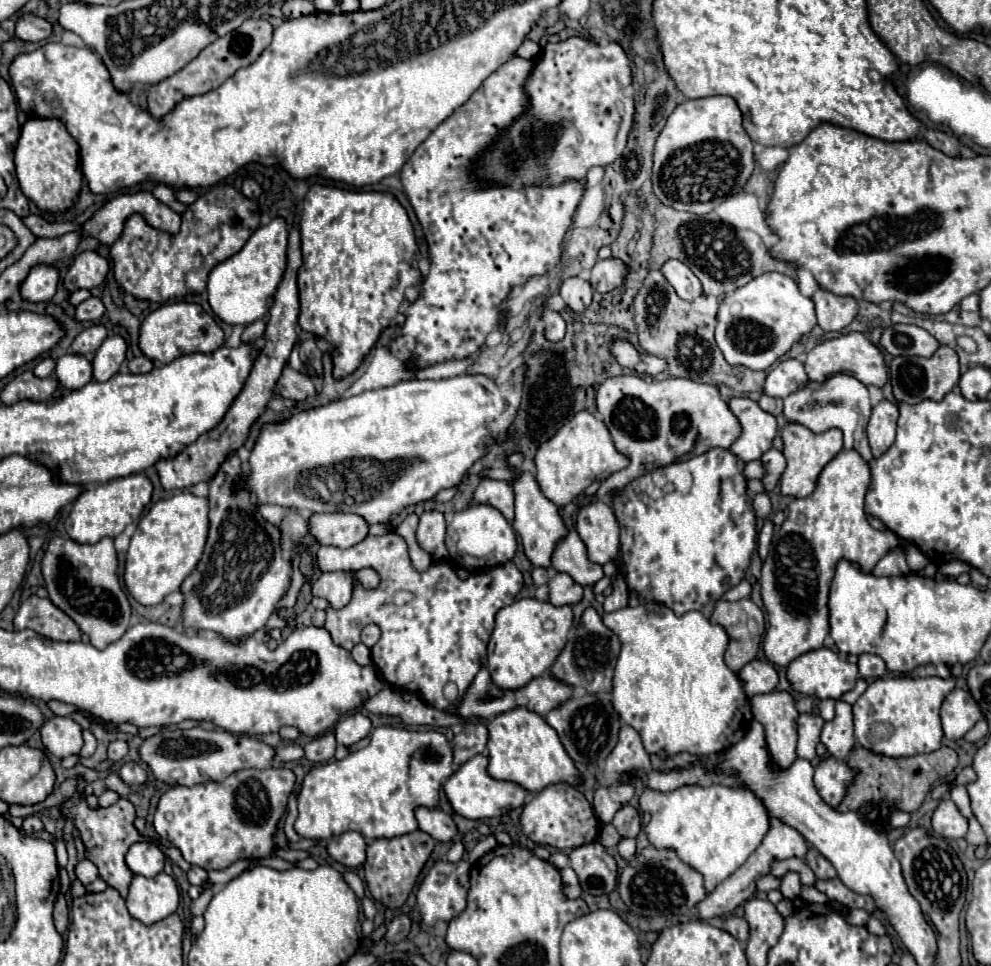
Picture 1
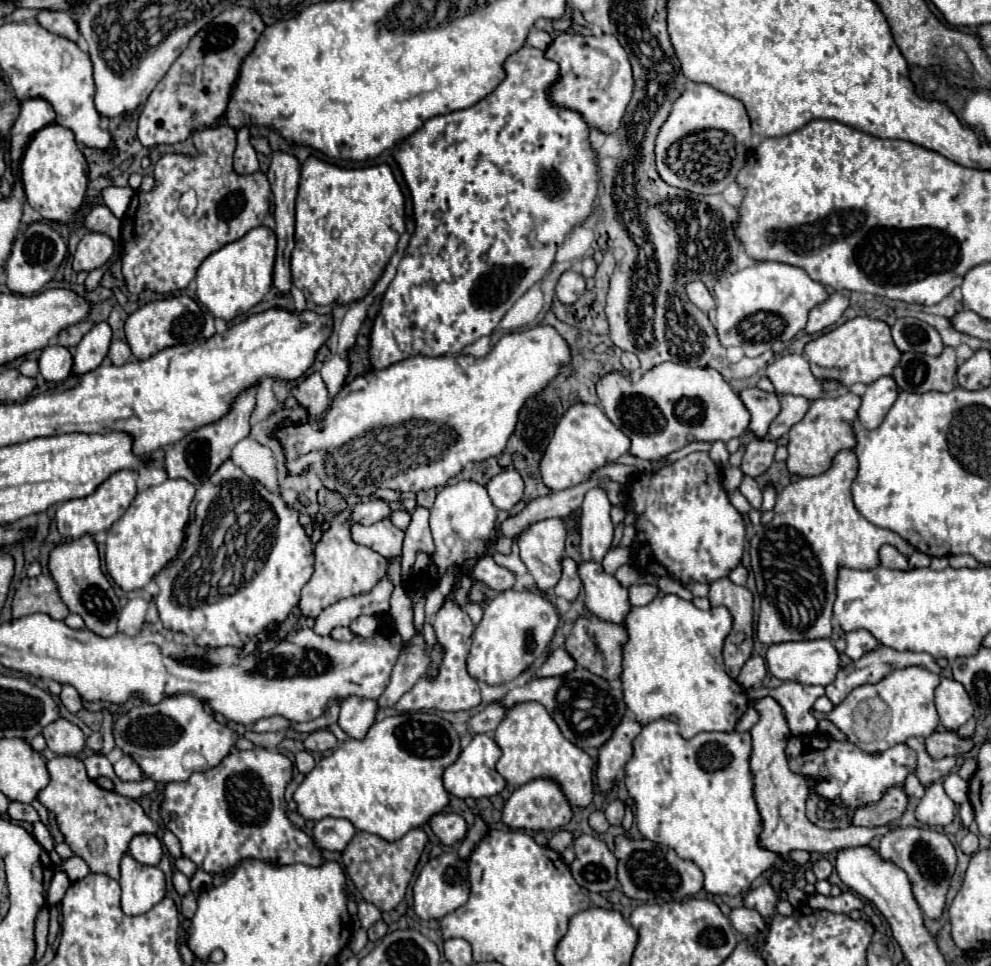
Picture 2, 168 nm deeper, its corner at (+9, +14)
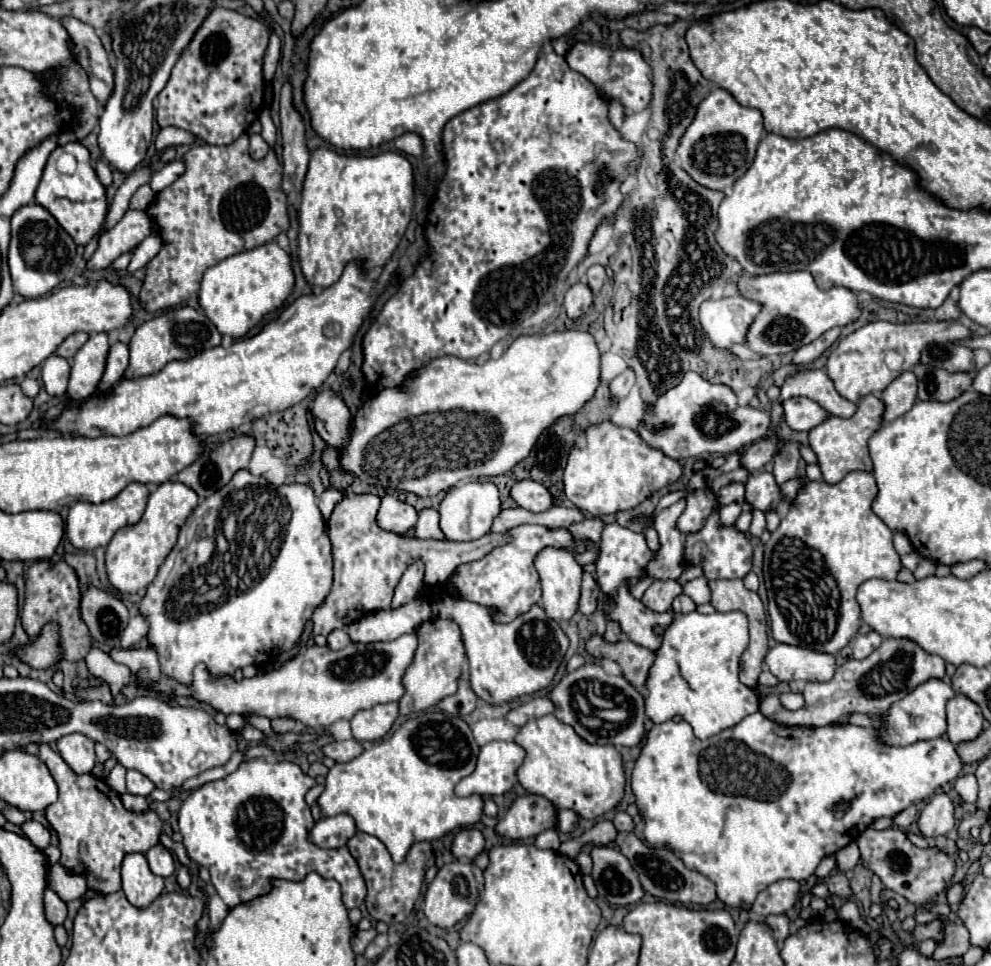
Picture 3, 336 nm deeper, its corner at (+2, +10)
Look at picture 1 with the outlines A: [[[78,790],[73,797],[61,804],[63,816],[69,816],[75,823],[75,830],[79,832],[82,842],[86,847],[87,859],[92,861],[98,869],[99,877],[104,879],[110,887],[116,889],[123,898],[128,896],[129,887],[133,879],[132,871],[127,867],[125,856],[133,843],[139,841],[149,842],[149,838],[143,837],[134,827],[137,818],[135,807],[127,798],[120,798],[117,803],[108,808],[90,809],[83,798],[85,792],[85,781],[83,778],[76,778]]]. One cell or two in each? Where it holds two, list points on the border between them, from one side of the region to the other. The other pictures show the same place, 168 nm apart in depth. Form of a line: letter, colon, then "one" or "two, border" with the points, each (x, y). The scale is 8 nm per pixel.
A: one

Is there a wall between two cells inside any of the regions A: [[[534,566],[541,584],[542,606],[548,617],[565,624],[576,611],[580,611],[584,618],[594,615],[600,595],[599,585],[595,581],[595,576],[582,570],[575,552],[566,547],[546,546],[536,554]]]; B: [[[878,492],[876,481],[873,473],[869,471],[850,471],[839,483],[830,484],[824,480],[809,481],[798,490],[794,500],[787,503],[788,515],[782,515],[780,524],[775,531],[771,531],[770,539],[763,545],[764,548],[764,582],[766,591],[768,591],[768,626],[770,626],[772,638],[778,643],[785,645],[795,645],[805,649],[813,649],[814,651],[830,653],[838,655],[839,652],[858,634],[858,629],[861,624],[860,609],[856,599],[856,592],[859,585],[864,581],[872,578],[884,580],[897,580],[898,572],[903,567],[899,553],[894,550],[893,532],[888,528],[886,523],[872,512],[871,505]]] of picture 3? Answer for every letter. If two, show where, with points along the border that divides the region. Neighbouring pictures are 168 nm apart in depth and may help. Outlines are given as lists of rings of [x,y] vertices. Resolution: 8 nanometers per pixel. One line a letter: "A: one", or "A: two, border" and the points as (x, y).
A: two, border (583, 571), (580, 580), (577, 610)
B: one

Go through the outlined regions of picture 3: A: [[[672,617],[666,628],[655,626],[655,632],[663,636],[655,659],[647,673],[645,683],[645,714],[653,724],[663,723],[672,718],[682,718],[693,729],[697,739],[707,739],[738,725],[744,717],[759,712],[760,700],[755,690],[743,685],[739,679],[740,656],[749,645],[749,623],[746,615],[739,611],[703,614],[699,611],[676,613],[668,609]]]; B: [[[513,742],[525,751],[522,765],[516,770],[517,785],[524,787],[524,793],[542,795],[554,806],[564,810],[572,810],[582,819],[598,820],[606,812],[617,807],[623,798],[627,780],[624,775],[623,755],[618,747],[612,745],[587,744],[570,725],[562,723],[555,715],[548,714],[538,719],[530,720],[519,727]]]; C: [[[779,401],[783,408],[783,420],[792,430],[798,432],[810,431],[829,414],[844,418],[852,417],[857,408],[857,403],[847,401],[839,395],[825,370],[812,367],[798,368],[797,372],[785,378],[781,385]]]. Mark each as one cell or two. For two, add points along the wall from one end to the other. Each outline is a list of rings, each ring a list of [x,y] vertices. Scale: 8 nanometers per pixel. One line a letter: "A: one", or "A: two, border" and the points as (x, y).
A: one
B: one
C: two, border (780, 402), (794, 396), (805, 396), (819, 404), (829, 413)

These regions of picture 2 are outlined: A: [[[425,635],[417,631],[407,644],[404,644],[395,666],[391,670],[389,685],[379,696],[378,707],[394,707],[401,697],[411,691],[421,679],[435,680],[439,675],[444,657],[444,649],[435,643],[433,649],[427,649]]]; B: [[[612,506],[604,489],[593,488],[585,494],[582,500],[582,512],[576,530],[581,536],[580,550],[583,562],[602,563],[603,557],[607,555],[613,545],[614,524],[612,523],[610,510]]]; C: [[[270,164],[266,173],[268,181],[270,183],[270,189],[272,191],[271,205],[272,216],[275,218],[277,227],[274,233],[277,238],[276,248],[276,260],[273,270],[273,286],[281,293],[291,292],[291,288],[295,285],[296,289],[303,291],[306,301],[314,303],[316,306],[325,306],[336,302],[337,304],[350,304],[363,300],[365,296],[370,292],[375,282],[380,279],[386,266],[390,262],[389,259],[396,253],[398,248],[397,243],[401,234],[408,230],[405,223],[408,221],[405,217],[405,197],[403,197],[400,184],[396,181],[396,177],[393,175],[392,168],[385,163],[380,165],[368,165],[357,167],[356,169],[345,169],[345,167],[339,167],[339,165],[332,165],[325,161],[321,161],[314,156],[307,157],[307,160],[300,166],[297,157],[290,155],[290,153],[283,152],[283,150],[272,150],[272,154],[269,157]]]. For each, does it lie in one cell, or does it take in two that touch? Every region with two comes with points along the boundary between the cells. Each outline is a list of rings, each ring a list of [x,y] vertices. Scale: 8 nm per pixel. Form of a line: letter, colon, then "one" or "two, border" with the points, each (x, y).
A: one
B: one
C: two, border (300, 166), (294, 206), (294, 247), (290, 253), (289, 260), (292, 285)

